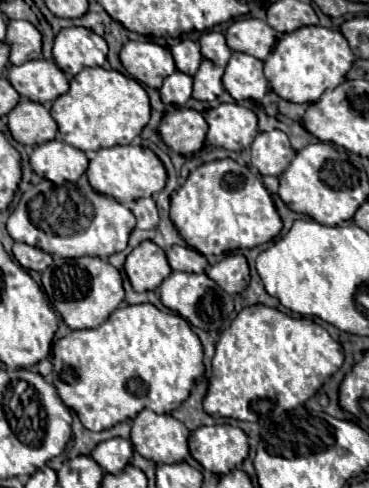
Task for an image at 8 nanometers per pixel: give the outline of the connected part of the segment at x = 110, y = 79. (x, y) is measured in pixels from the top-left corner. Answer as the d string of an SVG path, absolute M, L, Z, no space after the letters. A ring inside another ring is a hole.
M85 67L77 73L71 79L71 89L57 97L51 107L61 139L81 151L129 145L149 123L149 111L149 95L135 79L103 67Z

